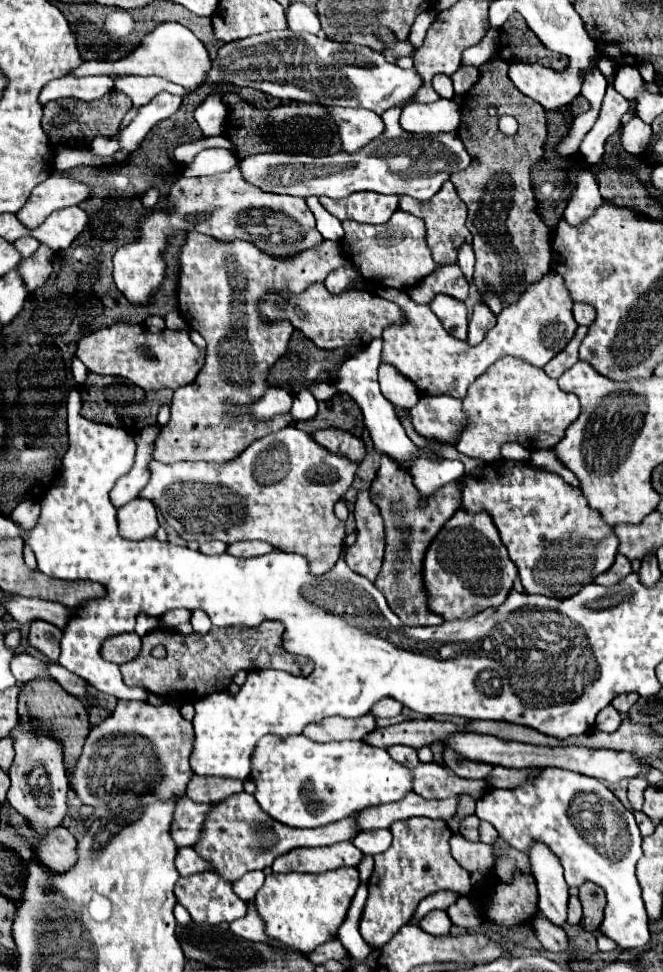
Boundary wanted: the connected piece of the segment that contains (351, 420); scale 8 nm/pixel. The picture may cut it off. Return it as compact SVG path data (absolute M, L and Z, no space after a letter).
M337 393L329 401L321 401L319 413L309 421L295 423L295 427L303 429L307 433L313 433L313 431L325 429L325 427L339 427L339 429L351 431L357 437L361 437L361 433L365 429L361 409L357 409L357 403L347 393Z

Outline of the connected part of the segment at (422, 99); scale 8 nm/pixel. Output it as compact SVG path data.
M423 85L419 91L417 91L417 97L412 98L413 103L431 103L431 101L437 101L439 95L433 91L431 85Z

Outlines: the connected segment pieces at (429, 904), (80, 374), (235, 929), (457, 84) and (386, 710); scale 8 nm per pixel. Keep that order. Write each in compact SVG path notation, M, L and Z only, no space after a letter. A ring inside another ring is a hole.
M437 891L437 893L425 897L425 899L419 903L415 921L411 921L411 923L419 923L419 919L421 919L423 915L427 915L429 911L433 911L433 909L443 909L443 911L445 911L449 905L453 905L453 903L457 901L457 897L459 897L459 895L457 895L457 893L451 893L451 891Z
M74 357L71 360L71 373L73 373L73 377L77 385L85 384L87 379L88 369L77 357Z
M249 901L249 913L243 917L243 919L237 919L231 923L231 933L237 935L237 937L243 937L243 939L249 939L249 941L265 941L265 943L271 943L275 945L273 941L269 941L265 937L265 927L263 927L263 921L253 905L253 901Z
M461 66L451 76L454 92L458 95L465 95L469 89L477 82L479 71L476 68ZM468 70L468 72L465 72Z
M383 697L381 701L377 701L377 705L373 705L371 713L375 717L397 717L401 713L403 705L399 701L393 701L391 697Z

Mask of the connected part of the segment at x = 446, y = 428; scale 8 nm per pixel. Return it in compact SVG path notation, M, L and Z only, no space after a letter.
M423 395L419 403L409 409L409 415L419 435L439 441L457 441L467 419L461 401L449 395Z

